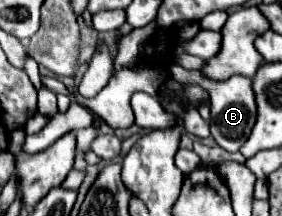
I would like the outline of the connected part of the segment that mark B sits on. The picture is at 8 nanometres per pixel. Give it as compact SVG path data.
M172 62L168 66L168 72L180 82L180 84L196 84L202 86L208 94L210 94L210 108L212 108L212 118L210 118L210 130L212 136L216 138L218 146L222 146L228 152L236 152L240 150L240 146L246 142L246 138L250 136L254 124L256 124L256 98L254 98L254 88L252 88L252 78L246 76L230 76L226 80L218 80L214 82L212 78L206 78L204 74L200 74L200 70L186 70L180 64Z

